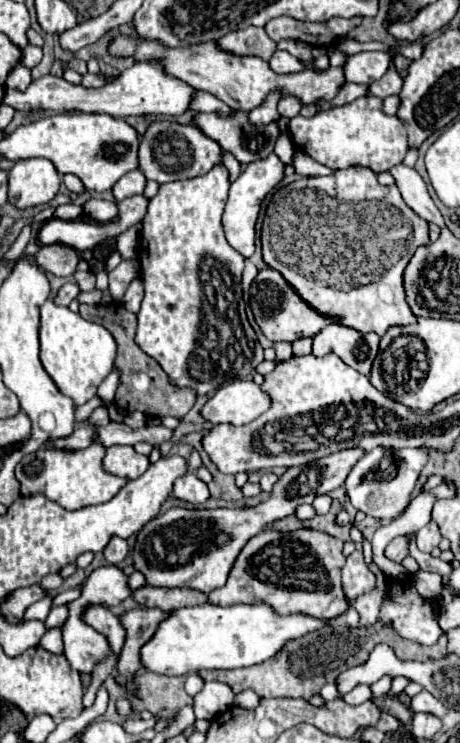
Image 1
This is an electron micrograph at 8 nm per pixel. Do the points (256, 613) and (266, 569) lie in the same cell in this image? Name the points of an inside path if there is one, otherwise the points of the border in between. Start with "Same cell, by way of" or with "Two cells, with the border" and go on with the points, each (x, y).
Two cells, with the border (207, 603), (227, 607), (235, 604), (258, 604), (259, 602), (265, 602), (265, 604), (270, 604), (275, 612), (282, 615), (300, 612), (312, 616)

